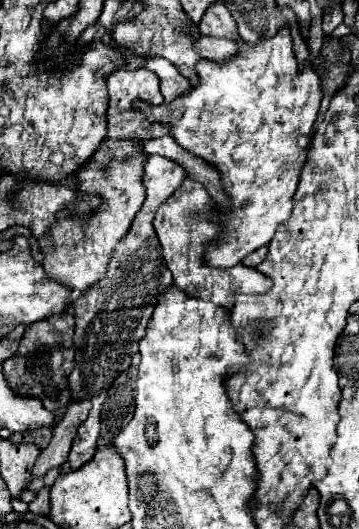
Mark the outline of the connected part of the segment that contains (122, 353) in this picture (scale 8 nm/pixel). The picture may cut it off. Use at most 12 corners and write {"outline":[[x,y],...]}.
{"outline":[[148,157],[146,201],[104,279],[74,301],[72,401],[92,401],[68,457],[94,457],[112,381],[172,285],[152,221],[186,171]]}

